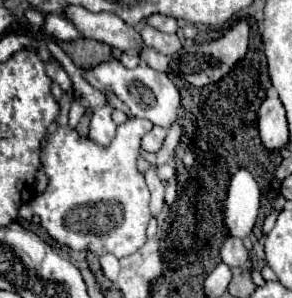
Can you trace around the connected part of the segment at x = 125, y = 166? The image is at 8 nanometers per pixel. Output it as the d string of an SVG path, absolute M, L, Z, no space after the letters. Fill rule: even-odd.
M129 119L117 127L117 135L107 149L79 137L75 129L59 127L41 153L49 185L33 203L20 207L18 220L31 221L32 215L39 215L47 233L75 251L87 249L97 255L113 253L117 257L133 255L147 241L145 229L151 217L149 189L137 171L139 141L151 127L147 119Z

